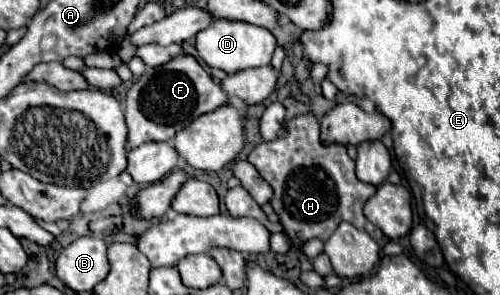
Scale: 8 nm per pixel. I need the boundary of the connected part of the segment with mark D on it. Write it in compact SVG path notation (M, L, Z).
M214 19L206 29L202 29L196 35L196 49L200 59L204 59L208 67L216 67L226 73L236 73L242 69L268 65L272 59L274 47L276 47L276 37L272 35L272 31L264 27L256 27L252 23L244 23L244 21Z

